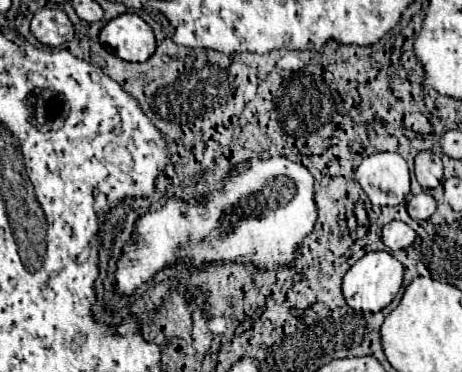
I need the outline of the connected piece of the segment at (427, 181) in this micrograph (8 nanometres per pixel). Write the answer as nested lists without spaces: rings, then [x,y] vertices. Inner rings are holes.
[[[425,150],[415,156],[415,176],[423,190],[431,190],[441,184],[443,180],[443,164],[441,158],[433,152]]]

